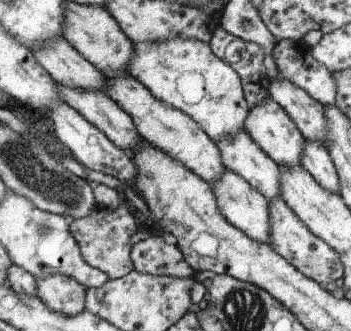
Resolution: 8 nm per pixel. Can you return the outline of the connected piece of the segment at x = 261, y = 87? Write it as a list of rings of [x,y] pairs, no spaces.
[[[218,29],[209,46],[214,56],[227,62],[241,76],[245,98],[250,106],[258,106],[270,98],[271,80],[264,66],[264,50],[258,44]]]

